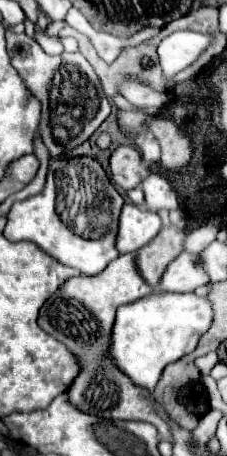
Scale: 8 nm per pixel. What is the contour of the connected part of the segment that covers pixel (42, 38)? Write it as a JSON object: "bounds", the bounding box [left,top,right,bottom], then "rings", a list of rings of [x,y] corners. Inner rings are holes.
{"bounds":[35,31,63,55],"rings":[[[37,31],[35,37],[37,37],[37,43],[39,43],[47,53],[51,53],[51,55],[61,55],[61,53],[63,53],[63,45],[61,45],[61,37],[59,37],[59,35],[51,37],[51,35],[47,35],[47,31]]]}

